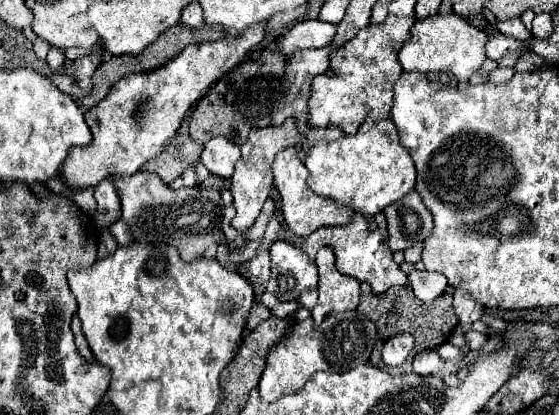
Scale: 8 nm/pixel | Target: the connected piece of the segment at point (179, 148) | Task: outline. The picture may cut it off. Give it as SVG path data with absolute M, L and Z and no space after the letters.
M186 117L174 139L170 139L170 143L166 145L166 149L158 157L150 159L150 163L144 163L142 171L156 173L162 177L164 183L172 183L186 167L200 161L200 153L202 153L202 145L190 139L188 117Z

